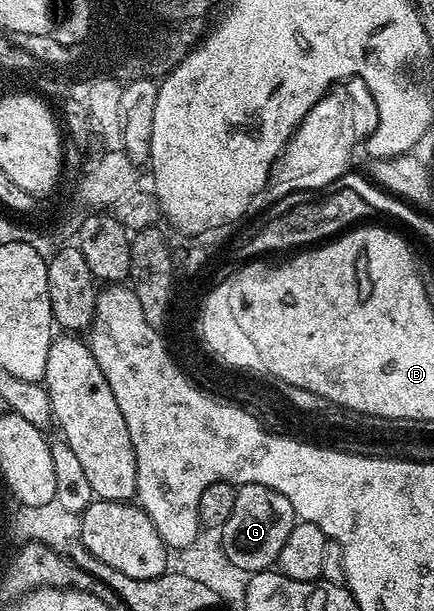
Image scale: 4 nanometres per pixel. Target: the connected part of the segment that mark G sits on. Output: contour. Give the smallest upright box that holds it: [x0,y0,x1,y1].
[220,484,295,574]

